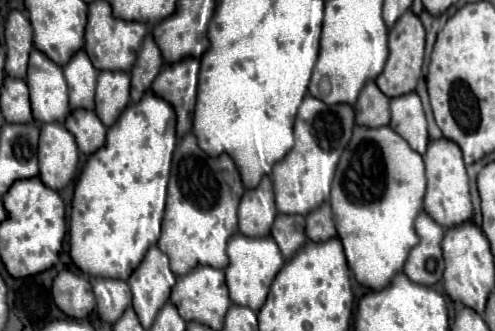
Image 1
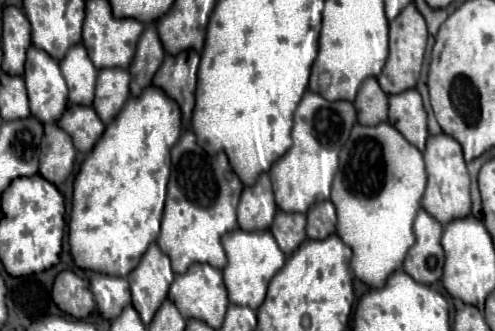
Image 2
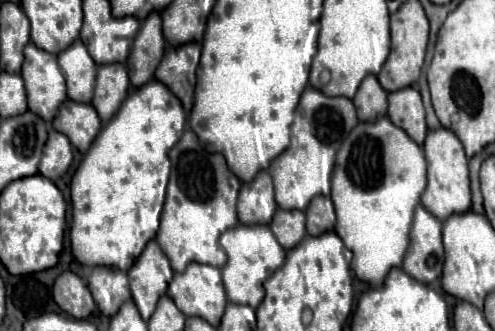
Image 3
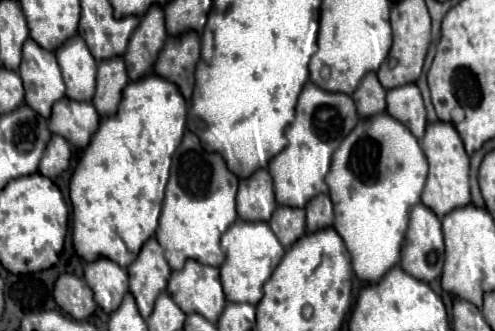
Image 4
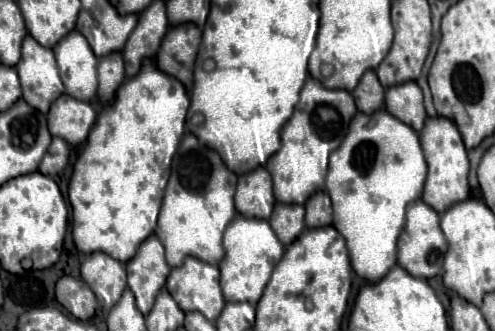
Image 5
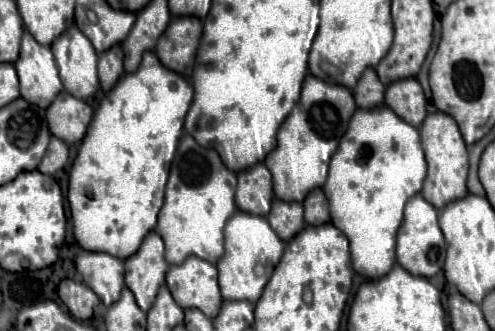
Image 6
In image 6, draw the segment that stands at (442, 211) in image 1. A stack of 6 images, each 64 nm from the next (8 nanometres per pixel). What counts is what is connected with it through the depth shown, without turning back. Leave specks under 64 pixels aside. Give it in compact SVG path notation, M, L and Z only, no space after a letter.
M428 114L424 124L420 126L420 140L422 140L422 150L424 150L424 156L428 162L428 176L424 180L422 196L436 210L442 210L448 202L458 200L460 196L468 194L466 176L469 171L469 160L466 144L460 136L458 124L448 114Z

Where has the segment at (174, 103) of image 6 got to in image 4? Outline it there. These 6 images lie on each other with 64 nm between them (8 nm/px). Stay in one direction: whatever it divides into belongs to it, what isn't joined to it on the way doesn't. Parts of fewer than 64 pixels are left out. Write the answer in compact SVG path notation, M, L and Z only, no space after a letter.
M152 74L148 80L138 80L124 88L124 96L116 114L102 118L96 136L92 136L84 150L72 180L70 180L70 202L72 202L72 242L76 254L86 260L108 258L122 268L128 268L138 256L142 244L150 240L158 228L158 216L162 210L164 188L170 172L170 156L182 140L186 130L186 100L180 96L174 84Z

